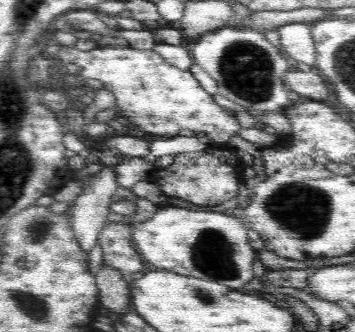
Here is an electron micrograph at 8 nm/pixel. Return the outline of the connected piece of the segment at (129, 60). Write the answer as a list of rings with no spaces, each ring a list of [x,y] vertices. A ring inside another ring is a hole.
[[[62,47],[57,56],[65,67],[66,77],[69,79],[96,78],[101,80],[104,86],[113,91],[117,99],[117,110],[127,122],[137,126],[141,131],[159,136],[174,137],[180,130],[193,130],[193,132],[207,135],[213,142],[227,143],[229,138],[235,136],[241,126],[230,112],[218,106],[193,77],[190,71],[184,71],[173,66],[161,55],[149,50],[135,50],[135,48],[99,48],[94,50],[77,50],[77,48]]]

